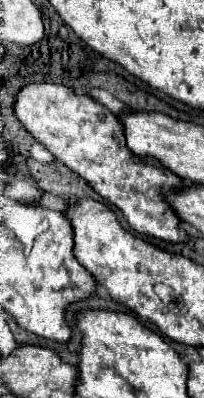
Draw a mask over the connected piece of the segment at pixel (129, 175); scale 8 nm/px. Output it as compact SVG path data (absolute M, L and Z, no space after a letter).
M40 82L28 84L18 92L16 114L26 130L30 130L56 160L80 174L104 200L122 210L132 230L170 244L188 242L188 234L180 230L182 220L166 202L166 196L182 188L184 180L156 158L134 156L126 146L120 118L106 106L88 94L76 94L72 88Z

